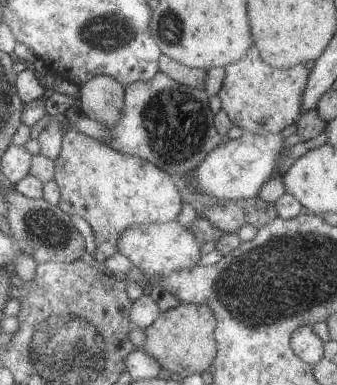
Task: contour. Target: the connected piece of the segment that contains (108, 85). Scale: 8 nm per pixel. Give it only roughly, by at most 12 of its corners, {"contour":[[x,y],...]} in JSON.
{"contour":[[100,75],[79,88],[84,116],[113,129],[125,86]]}

